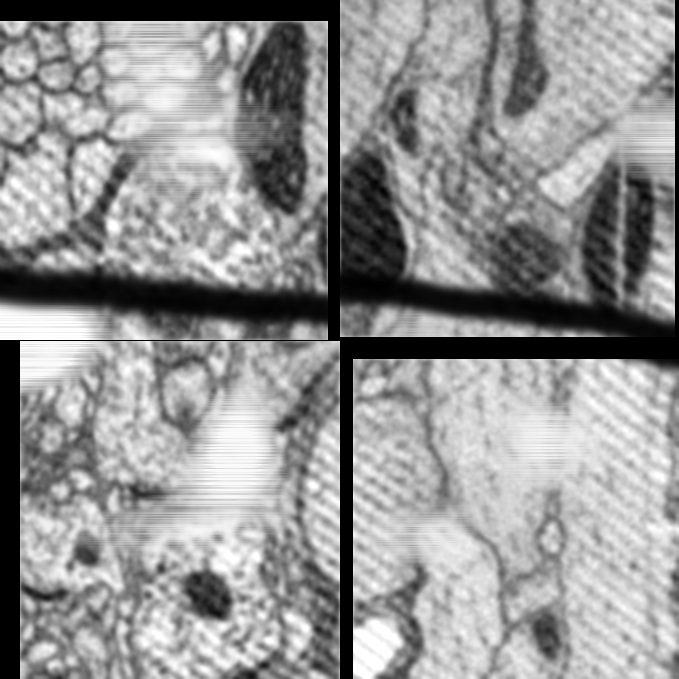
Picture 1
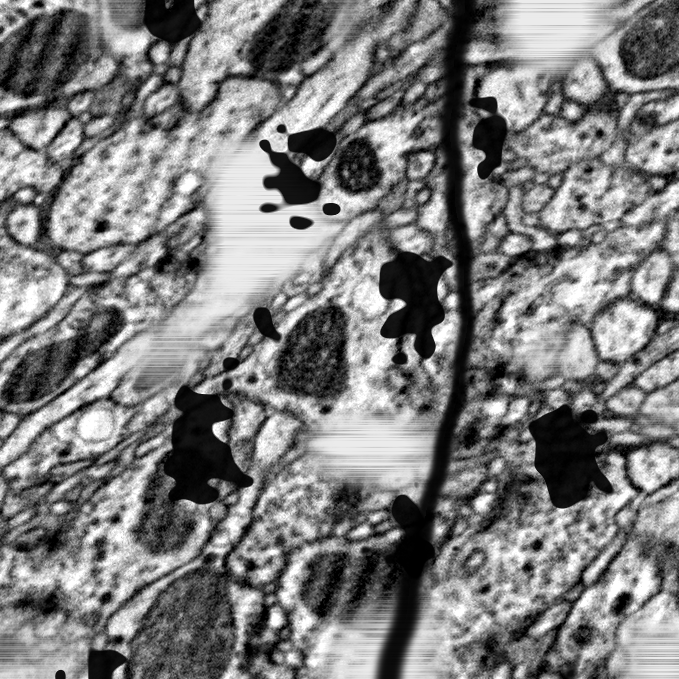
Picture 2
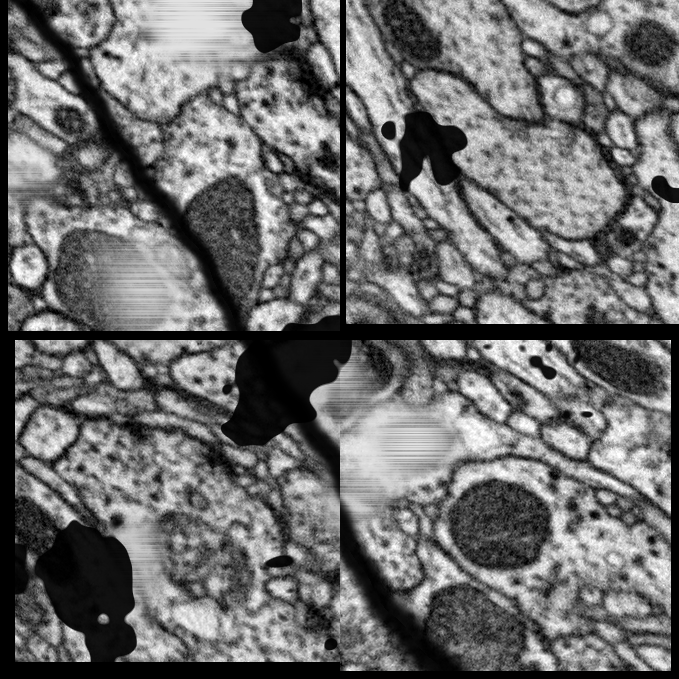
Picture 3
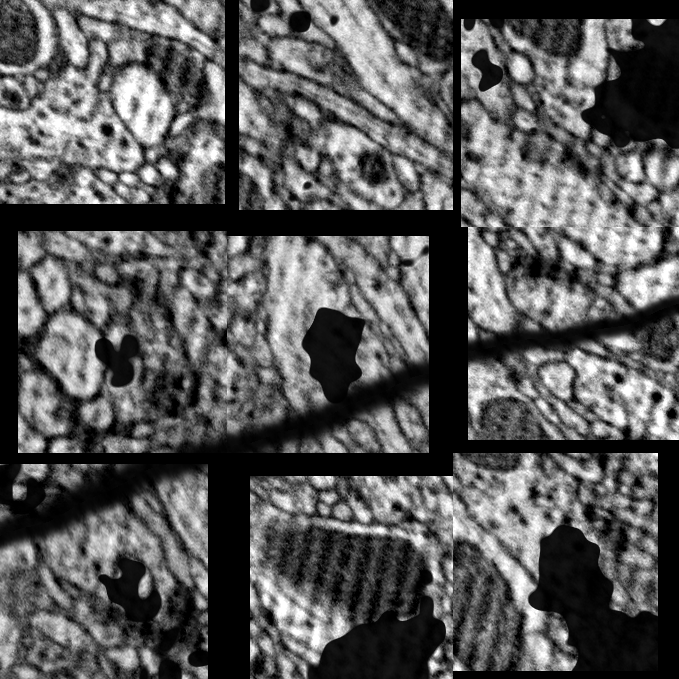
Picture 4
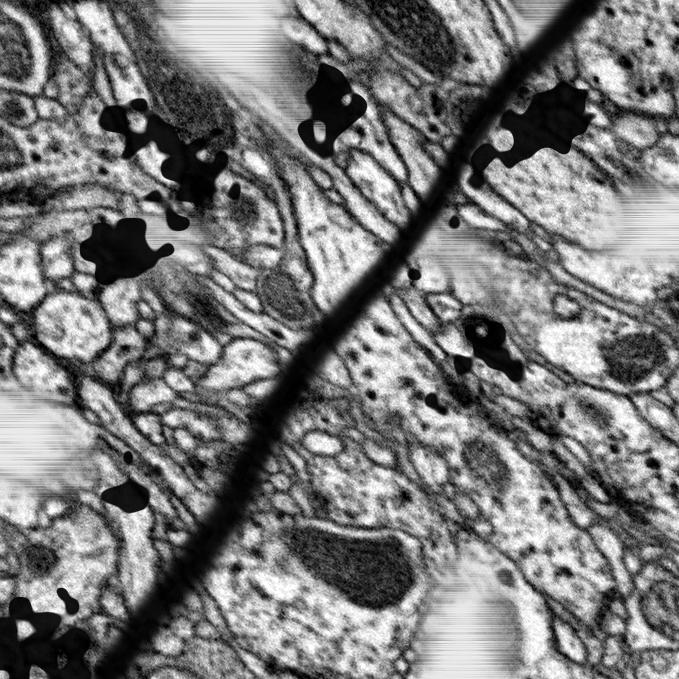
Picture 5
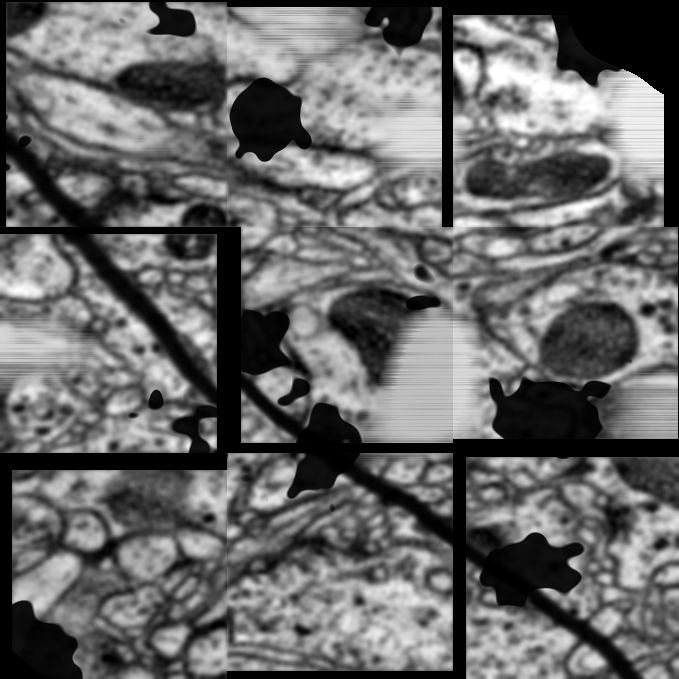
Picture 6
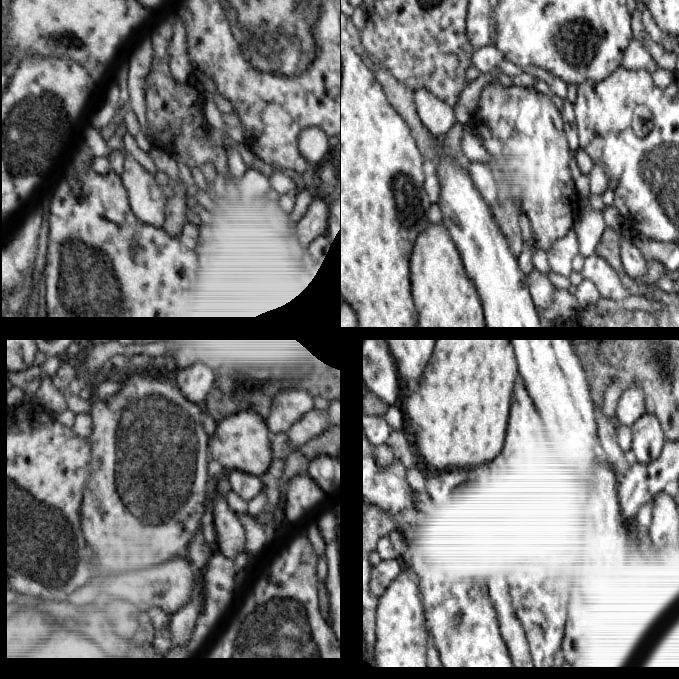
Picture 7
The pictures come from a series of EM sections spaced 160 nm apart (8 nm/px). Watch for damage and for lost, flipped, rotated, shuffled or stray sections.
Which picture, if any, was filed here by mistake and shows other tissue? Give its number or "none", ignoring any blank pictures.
1

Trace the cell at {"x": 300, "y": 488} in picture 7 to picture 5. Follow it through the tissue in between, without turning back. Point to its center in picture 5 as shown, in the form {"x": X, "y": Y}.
{"x": 15, "y": 500}

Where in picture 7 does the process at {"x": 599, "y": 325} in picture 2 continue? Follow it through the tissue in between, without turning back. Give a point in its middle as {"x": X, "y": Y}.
{"x": 242, "y": 442}

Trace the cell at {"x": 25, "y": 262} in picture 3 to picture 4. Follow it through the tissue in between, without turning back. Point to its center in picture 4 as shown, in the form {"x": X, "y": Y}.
{"x": 51, "y": 279}

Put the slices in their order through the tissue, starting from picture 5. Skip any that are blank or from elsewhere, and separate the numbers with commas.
5, 4, 2, 6, 3, 7

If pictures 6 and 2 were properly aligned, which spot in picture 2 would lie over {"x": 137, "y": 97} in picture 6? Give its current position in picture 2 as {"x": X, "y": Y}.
{"x": 327, "y": 20}

